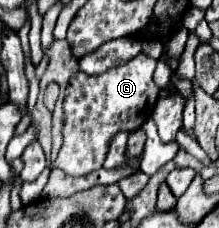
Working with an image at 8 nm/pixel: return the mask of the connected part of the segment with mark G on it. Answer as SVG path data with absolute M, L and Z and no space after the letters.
M138 54L128 64L116 66L100 76L86 76L78 72L72 76L64 98L64 144L58 152L54 168L70 176L84 176L102 168L108 142L120 130L138 130L152 114L158 100L158 86L152 80L156 60Z

